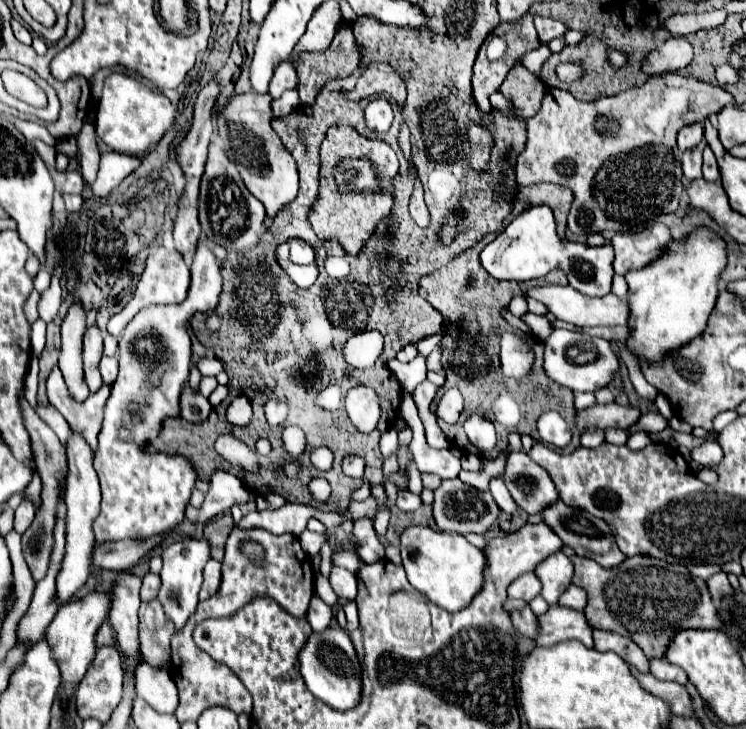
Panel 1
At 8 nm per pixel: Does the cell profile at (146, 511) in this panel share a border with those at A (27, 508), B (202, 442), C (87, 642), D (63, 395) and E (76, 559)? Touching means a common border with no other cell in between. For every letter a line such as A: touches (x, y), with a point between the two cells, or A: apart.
A: apart
B: touches (170, 453)
C: apart
D: touches (101, 425)
E: touches (100, 499)

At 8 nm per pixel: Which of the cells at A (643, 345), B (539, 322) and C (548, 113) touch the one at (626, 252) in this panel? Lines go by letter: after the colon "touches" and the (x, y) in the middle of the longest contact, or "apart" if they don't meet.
A: touches (651, 260)
B: apart
C: touches (635, 232)

